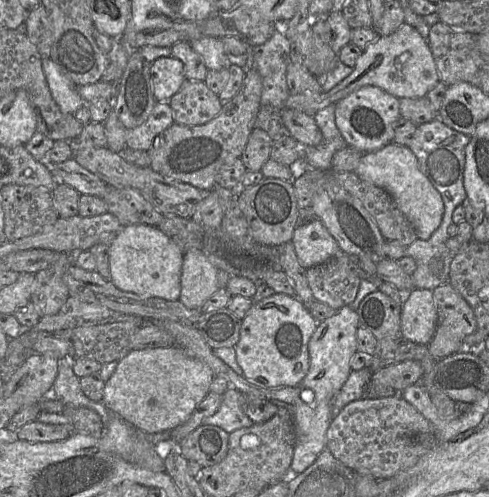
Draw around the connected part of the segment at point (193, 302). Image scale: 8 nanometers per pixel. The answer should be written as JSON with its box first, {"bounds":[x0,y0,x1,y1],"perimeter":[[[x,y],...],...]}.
{"bounds":[179,249,219,309],"perimeter":[[[199,249],[184,251],[179,301],[190,309],[201,309],[219,289],[218,270]]]}

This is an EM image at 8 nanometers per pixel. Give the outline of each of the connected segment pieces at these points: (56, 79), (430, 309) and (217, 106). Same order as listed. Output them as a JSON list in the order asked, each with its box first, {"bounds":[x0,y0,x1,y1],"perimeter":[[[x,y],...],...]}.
[{"bounds":[42,58,86,114],"perimeter":[[[50,58],[42,59],[42,68],[51,95],[63,113],[74,114],[86,104],[77,92],[77,86],[60,71]]]},{"bounds":[401,289,437,345],"perimeter":[[[412,289],[402,304],[401,334],[415,344],[428,345],[437,326],[437,311],[431,290]]]},{"bounds":[168,79,223,126],"perimeter":[[[186,79],[168,104],[173,110],[174,123],[198,126],[216,117],[222,110],[223,102],[204,81]]]}]

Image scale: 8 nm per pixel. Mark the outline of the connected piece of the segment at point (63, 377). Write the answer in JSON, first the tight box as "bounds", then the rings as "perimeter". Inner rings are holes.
{"bounds":[52,356,114,427],"perimeter":[[[71,356],[58,359],[58,374],[52,387],[52,394],[64,405],[94,410],[100,415],[105,427],[114,413],[108,410],[102,401],[92,401],[83,393],[80,378],[73,372],[75,360]]]}

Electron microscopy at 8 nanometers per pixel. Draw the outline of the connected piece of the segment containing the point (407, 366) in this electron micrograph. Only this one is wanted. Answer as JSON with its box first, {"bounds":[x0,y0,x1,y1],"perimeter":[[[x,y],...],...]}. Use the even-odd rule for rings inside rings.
{"bounds":[370,360,423,391],"perimeter":[[[405,360],[374,372],[370,382],[403,391],[407,386],[419,382],[423,373],[421,362]]]}

